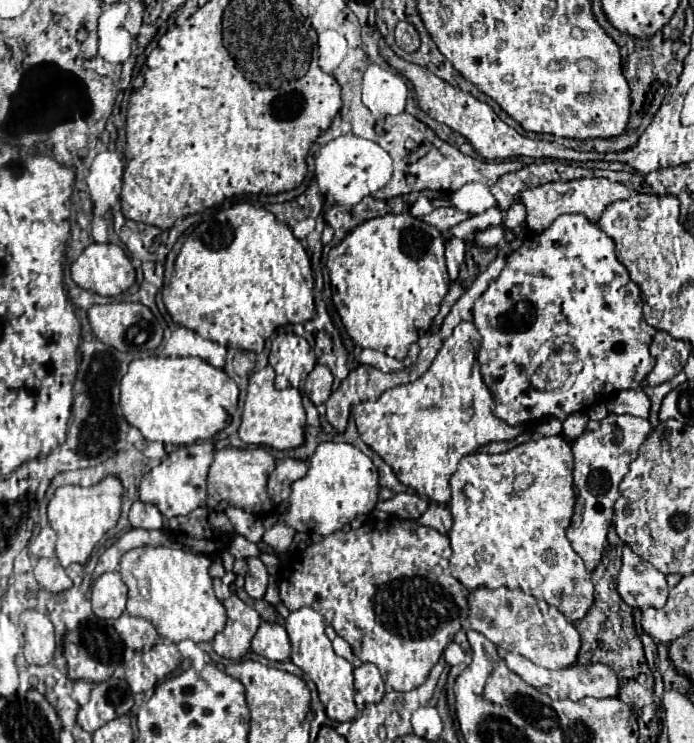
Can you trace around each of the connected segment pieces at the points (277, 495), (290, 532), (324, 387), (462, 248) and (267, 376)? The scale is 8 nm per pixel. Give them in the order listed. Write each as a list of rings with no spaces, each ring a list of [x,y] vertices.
[[[282,459],[276,463],[276,469],[268,477],[268,495],[276,507],[288,499],[292,481],[304,477],[306,469],[306,463],[296,459]]]
[[[276,523],[274,527],[270,527],[264,533],[262,541],[266,545],[270,545],[278,555],[282,555],[282,553],[288,551],[290,543],[292,543],[292,537],[294,537],[294,529],[292,527],[286,527],[284,523]]]
[[[318,363],[312,369],[312,373],[306,377],[304,393],[310,397],[314,405],[320,405],[330,397],[330,391],[332,391],[332,373],[326,365]]]
[[[450,237],[446,241],[446,265],[448,265],[448,275],[454,281],[458,277],[458,267],[465,259],[466,243],[458,238]]]
[[[266,365],[260,371],[250,375],[248,383],[248,397],[242,411],[242,425],[238,429],[240,439],[248,445],[268,445],[274,449],[294,449],[304,443],[304,427],[306,427],[306,413],[302,407],[300,391],[288,387],[278,391],[274,387],[274,369]]]

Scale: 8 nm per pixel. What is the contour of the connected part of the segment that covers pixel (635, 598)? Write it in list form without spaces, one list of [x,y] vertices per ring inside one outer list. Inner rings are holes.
[[[628,545],[622,549],[622,571],[616,579],[616,589],[622,601],[636,609],[662,609],[670,593],[666,577],[654,565],[632,553]]]

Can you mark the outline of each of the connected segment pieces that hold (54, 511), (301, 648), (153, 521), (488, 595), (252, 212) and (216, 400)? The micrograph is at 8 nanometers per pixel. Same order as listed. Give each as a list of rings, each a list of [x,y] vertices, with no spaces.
[[[106,477],[94,487],[58,487],[54,491],[54,497],[48,503],[48,521],[50,527],[56,531],[56,547],[54,555],[58,557],[62,567],[68,567],[72,563],[84,565],[90,559],[92,549],[96,543],[104,537],[106,531],[110,531],[120,517],[120,497],[122,497],[122,483],[116,477]]]
[[[302,607],[298,611],[292,611],[286,619],[286,631],[292,643],[292,663],[298,665],[314,683],[320,695],[320,701],[326,709],[326,715],[334,721],[352,721],[356,717],[356,703],[354,703],[354,677],[352,677],[352,665],[338,657],[332,649],[330,639],[324,633],[326,621],[324,617],[314,611],[312,607]]]
[[[136,501],[130,509],[130,525],[142,527],[142,529],[162,529],[164,517],[154,505],[144,505],[142,501]]]
[[[478,587],[470,595],[470,627],[486,635],[494,645],[512,649],[546,669],[566,669],[576,665],[582,637],[572,623],[556,609],[522,589]]]
[[[236,203],[224,211],[220,211],[212,221],[200,223],[186,239],[186,243],[182,245],[178,257],[176,257],[176,267],[174,267],[174,275],[170,277],[170,285],[162,289],[162,301],[164,307],[168,309],[170,317],[174,319],[174,323],[184,325],[196,333],[200,333],[200,337],[208,337],[210,341],[216,341],[218,345],[224,347],[234,347],[234,349],[244,349],[244,351],[252,351],[252,353],[262,353],[264,349],[264,341],[282,325],[288,323],[306,323],[314,317],[314,275],[308,259],[306,249],[302,247],[302,243],[292,235],[292,229],[288,225],[284,225],[282,221],[278,221],[270,211],[254,207],[250,203]]]
[[[146,357],[146,359],[136,359],[130,363],[128,373],[122,377],[122,395],[120,395],[120,407],[126,417],[126,421],[136,427],[146,441],[160,441],[164,445],[190,445],[196,441],[208,441],[216,433],[220,433],[228,425],[228,417],[236,411],[238,407],[238,385],[224,373],[224,369],[216,369],[208,365],[206,361],[200,361],[200,357]]]

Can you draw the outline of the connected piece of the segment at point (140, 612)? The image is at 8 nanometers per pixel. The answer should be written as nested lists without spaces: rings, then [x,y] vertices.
[[[140,547],[120,559],[120,577],[128,587],[128,613],[150,621],[160,637],[172,643],[192,639],[194,643],[212,641],[224,629],[226,609],[214,595],[208,575],[210,559],[168,547]]]

